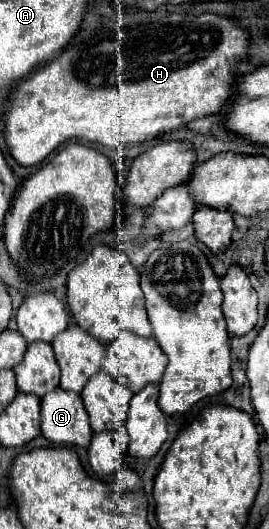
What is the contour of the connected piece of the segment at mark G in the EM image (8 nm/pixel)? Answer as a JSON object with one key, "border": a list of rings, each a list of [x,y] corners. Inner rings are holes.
{"border":[[[61,386],[45,394],[41,398],[41,432],[55,444],[87,446],[93,430],[81,396]]]}

